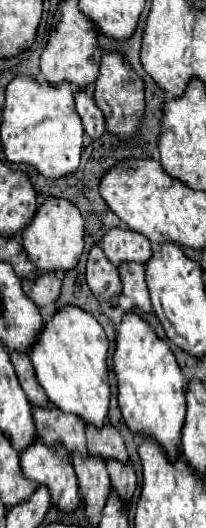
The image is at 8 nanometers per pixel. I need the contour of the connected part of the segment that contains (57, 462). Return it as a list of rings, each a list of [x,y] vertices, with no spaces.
[[[40,439],[20,451],[20,465],[28,479],[46,485],[52,501],[62,509],[74,509],[80,501],[76,473],[66,447],[46,445]]]

